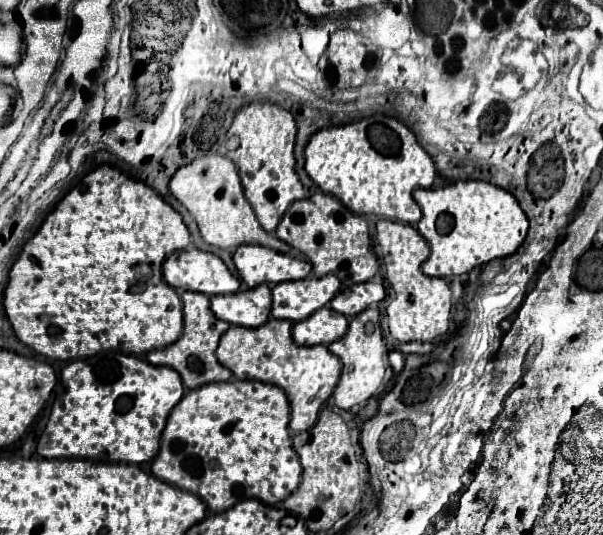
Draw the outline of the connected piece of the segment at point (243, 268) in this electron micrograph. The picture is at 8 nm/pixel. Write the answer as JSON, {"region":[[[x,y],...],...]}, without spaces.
{"region":[[[242,244],[234,252],[234,264],[240,278],[250,286],[260,284],[278,284],[286,280],[306,278],[312,270],[310,262],[292,258],[288,254],[280,254],[276,250],[258,246],[258,244]]]}

